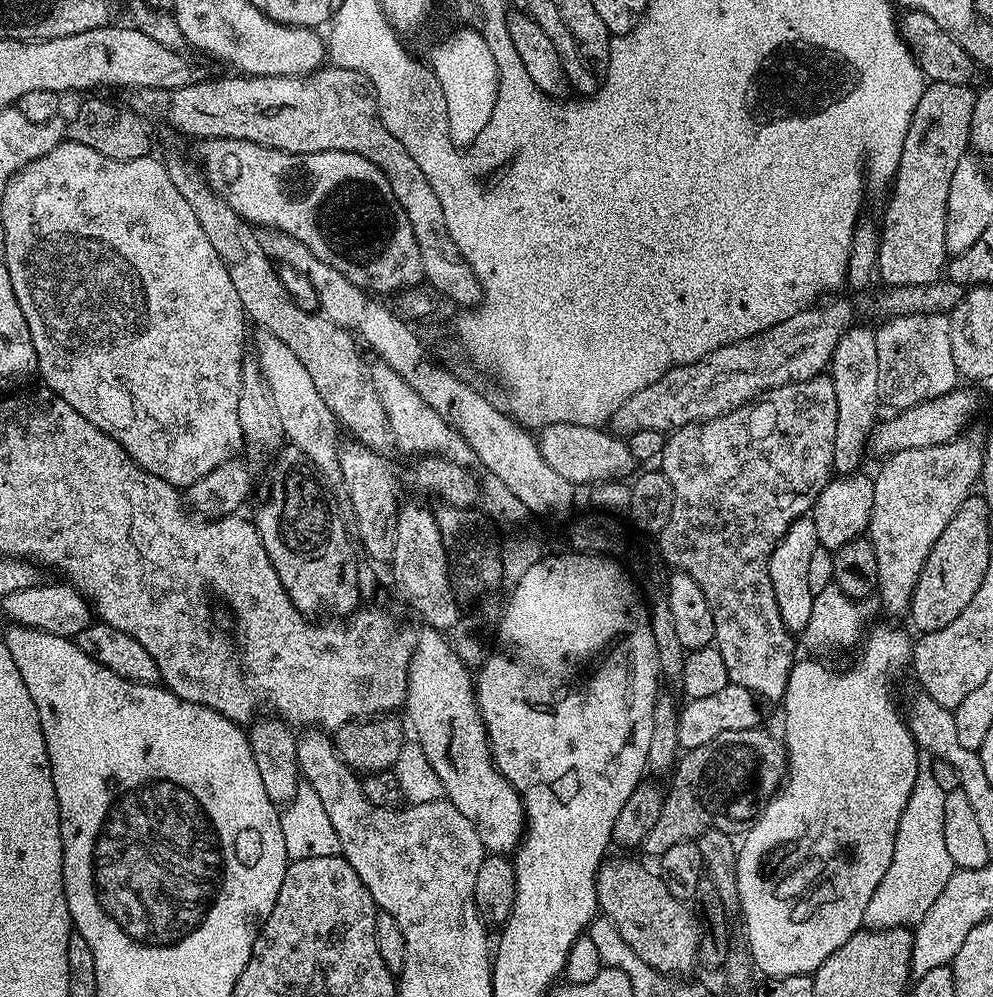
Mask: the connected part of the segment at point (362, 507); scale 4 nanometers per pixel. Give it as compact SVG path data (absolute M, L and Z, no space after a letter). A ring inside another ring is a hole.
M347 442L341 443L340 453L338 454L338 466L340 467L340 480L344 488L348 491L348 500L352 503L352 512L356 515L356 528L354 524L354 532L358 537L358 542L364 546L365 550L368 551L368 556L372 560L384 560L384 562L391 561L392 555L394 554L394 546L396 545L396 513L398 511L398 499L396 500L396 476L394 473L388 469L388 464L384 461L385 457L377 452L373 452L372 449L365 446L365 444L359 442L351 442L352 444L347 444Z

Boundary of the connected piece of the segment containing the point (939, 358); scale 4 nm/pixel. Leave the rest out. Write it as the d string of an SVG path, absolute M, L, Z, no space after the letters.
M945 313L896 316L875 331L878 388L881 401L904 411L952 392L960 380L950 343L950 318Z

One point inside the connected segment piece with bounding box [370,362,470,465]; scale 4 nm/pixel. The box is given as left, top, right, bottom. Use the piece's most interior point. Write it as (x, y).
(416, 427)

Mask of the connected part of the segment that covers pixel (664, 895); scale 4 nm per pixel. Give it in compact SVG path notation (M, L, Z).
M605 859L596 871L596 903L599 911L612 920L618 933L634 954L654 970L667 977L684 978L687 972L697 967L696 955L700 949L702 924L697 913L683 900L676 900L670 890L666 890L663 879L655 871L636 860Z

